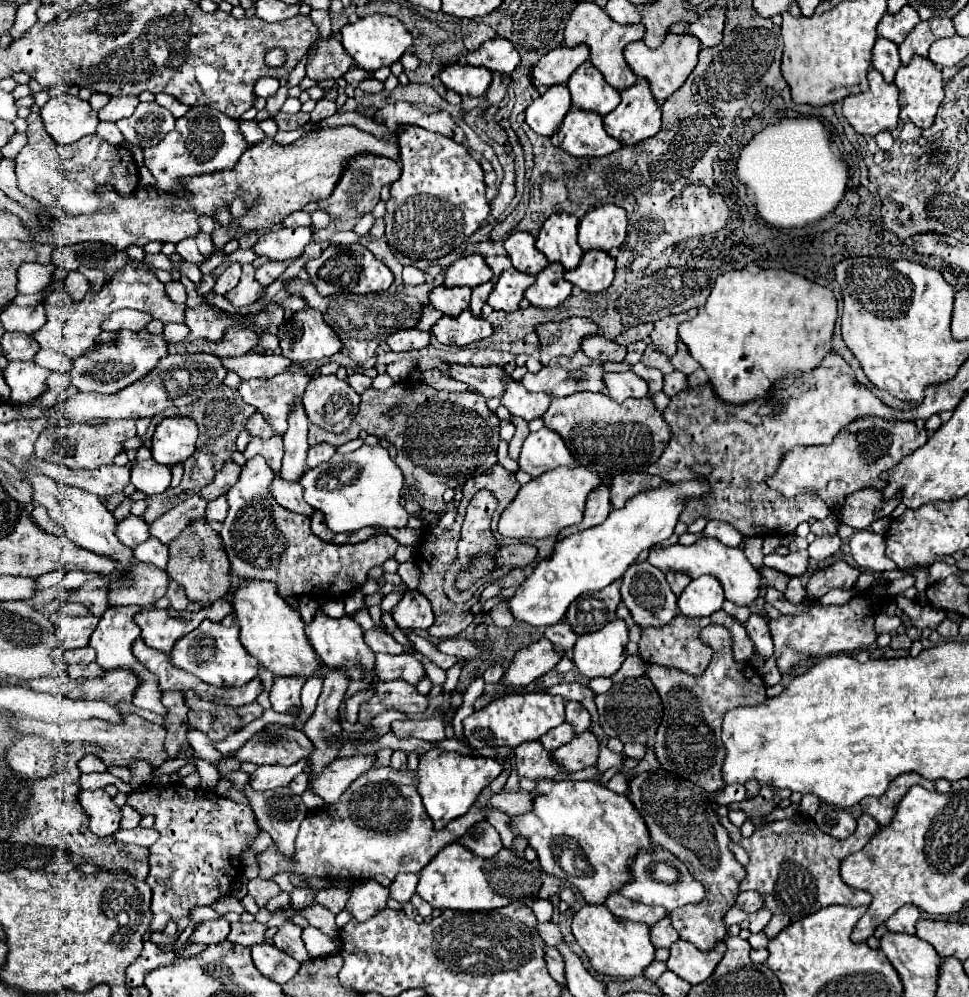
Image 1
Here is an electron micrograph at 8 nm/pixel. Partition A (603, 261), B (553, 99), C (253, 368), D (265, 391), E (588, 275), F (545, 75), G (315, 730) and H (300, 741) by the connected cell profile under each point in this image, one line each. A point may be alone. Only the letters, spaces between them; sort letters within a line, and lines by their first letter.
A E
B
C
D
F
G
H

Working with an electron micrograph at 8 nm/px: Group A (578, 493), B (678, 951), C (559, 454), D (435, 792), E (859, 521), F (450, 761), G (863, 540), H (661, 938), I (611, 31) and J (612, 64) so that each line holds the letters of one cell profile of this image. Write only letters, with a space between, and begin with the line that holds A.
A
B
C
D F
E
G
H
I J

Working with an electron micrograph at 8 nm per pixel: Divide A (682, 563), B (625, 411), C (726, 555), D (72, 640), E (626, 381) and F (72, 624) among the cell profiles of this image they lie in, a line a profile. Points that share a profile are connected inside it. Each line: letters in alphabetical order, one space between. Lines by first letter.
A C
B
D F
E

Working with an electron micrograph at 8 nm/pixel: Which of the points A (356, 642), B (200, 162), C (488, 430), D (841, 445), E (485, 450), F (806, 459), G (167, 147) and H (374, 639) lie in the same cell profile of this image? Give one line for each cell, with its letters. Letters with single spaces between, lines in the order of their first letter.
A
B G
C E
D F
H

